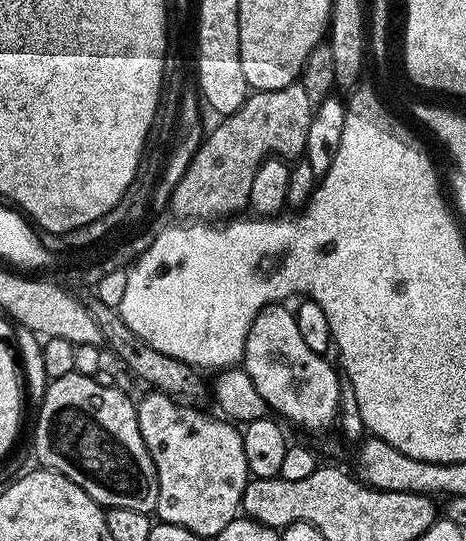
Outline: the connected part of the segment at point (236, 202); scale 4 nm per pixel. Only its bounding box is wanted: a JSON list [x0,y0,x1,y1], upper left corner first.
[170,82,314,221]

